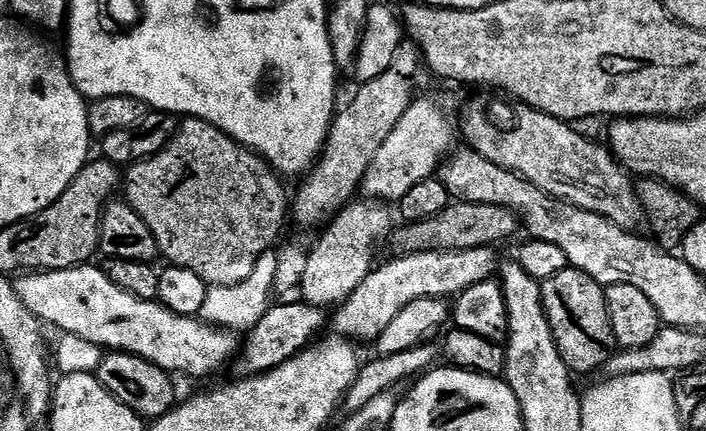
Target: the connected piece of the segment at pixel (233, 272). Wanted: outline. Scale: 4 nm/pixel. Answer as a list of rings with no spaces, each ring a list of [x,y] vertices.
[[[184,118],[179,121],[172,141],[159,154],[150,156],[147,160],[140,160],[127,169],[126,188],[128,184],[128,196],[126,196],[126,200],[140,215],[142,222],[146,222],[146,226],[150,228],[150,234],[156,239],[159,255],[165,256],[169,265],[190,270],[194,274],[198,274],[198,278],[202,278],[205,284],[213,288],[221,288],[222,286],[234,286],[238,282],[250,278],[258,258],[281,239],[281,237],[279,238],[280,227],[284,224],[284,212],[286,216],[289,211],[290,200],[288,196],[287,198],[284,197],[284,188],[280,185],[279,179],[281,180],[281,177],[261,157],[248,151],[238,141],[227,136],[222,130],[215,128],[213,124],[208,124],[204,120]]]

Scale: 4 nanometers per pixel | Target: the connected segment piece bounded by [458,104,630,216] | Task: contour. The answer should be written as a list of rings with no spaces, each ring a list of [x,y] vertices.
[[[468,104],[458,128],[464,131],[463,143],[482,158],[516,172],[523,180],[538,186],[548,196],[565,200],[567,204],[608,216],[608,200],[624,200],[630,196],[630,176],[621,168],[603,143],[595,144],[575,132],[571,123],[545,112],[524,106],[519,109],[512,132],[499,132],[480,104]]]

